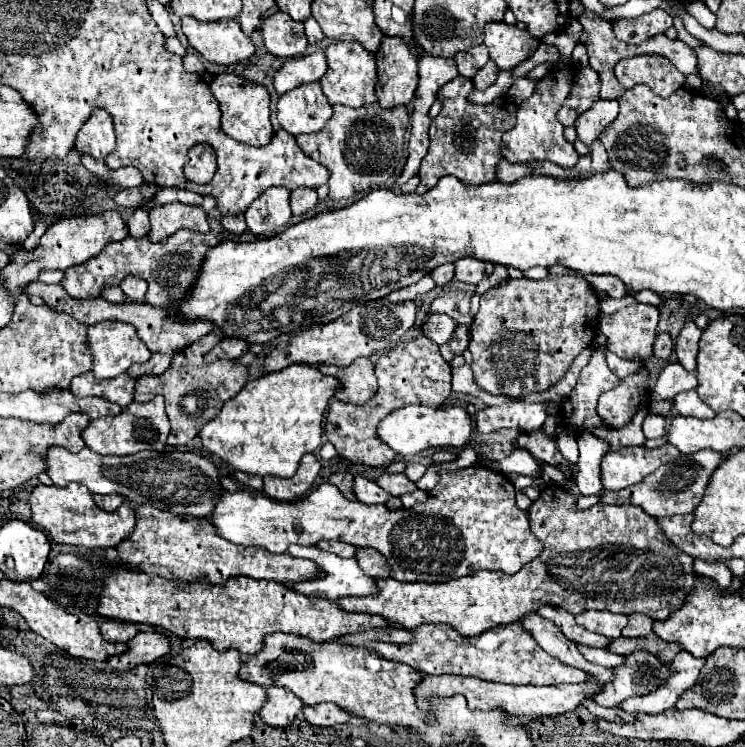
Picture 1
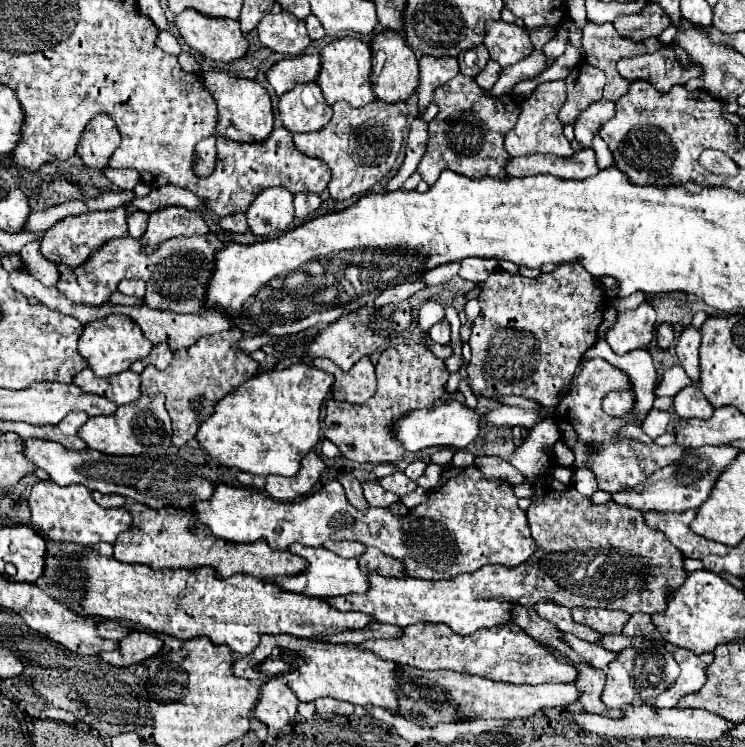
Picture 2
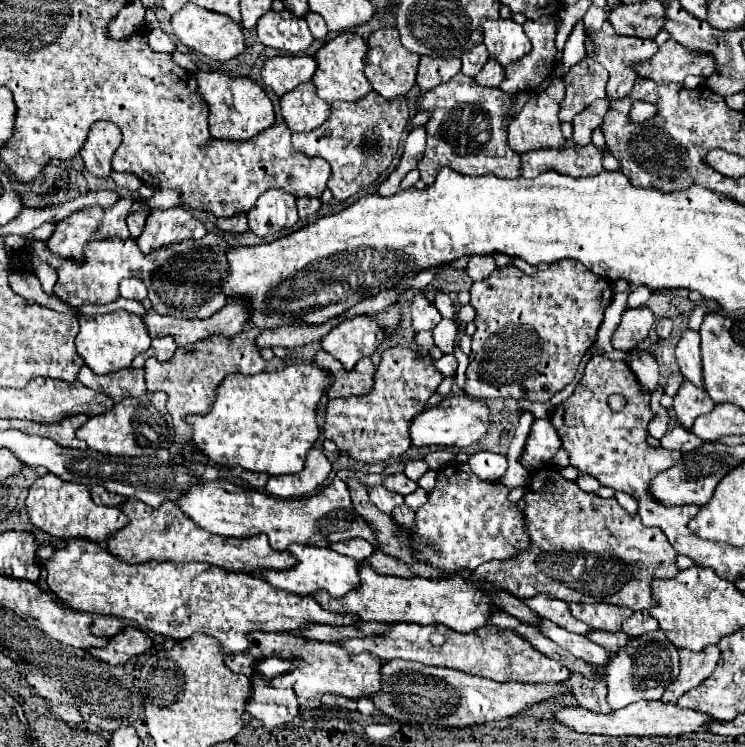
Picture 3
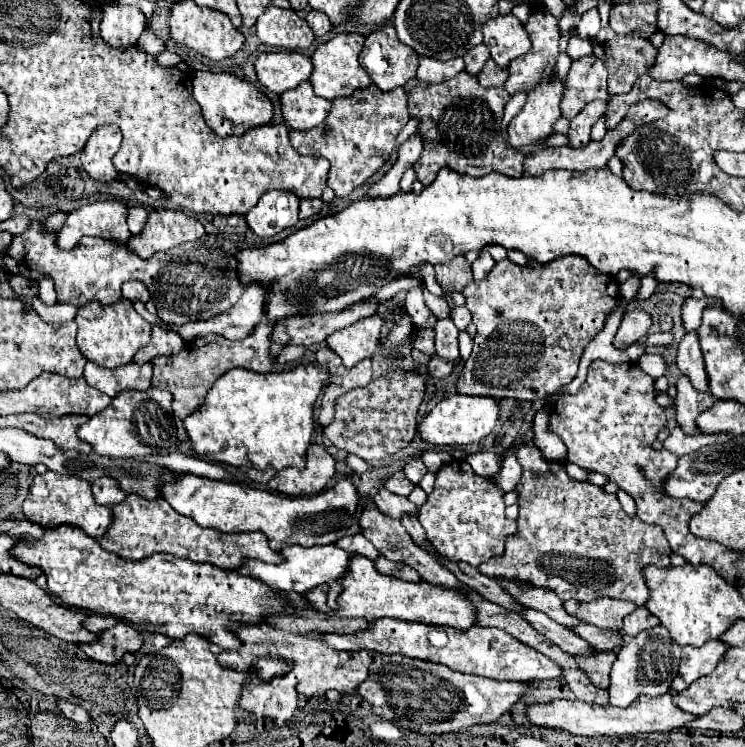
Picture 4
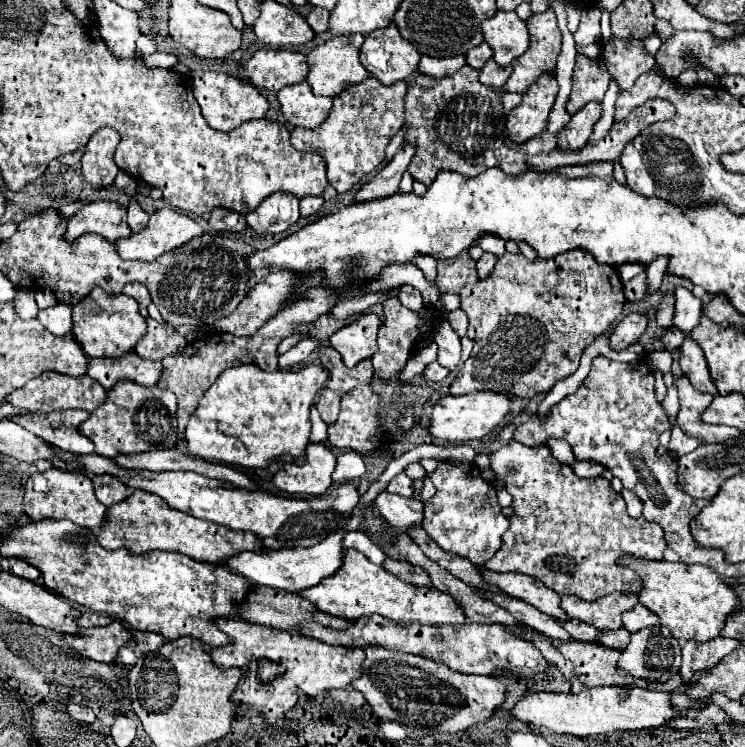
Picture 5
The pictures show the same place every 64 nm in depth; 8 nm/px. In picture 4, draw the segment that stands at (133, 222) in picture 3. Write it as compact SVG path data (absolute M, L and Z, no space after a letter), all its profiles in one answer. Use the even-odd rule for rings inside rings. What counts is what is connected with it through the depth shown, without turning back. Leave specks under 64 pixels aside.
M142 206L128 208L128 228L130 228L132 234L140 234L146 220L148 220L148 212Z

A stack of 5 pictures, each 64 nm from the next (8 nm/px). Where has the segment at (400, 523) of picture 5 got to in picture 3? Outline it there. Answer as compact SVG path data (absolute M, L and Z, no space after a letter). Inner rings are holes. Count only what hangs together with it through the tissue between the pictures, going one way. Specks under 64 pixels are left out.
M384 486L368 488L368 496L370 496L370 502L372 502L378 510L382 510L382 512L386 512L386 514L390 514L390 516L392 516L392 512L394 512L396 506L402 506L402 504L404 504L404 496L394 494L394 492L386 490Z

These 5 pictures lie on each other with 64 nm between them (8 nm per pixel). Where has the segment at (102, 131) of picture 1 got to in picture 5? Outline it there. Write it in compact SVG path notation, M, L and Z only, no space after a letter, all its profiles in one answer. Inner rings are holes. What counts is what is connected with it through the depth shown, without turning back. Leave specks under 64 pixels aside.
M112 128L98 130L86 144L82 156L82 176L92 188L108 188L114 184L118 166L114 162L114 150L120 136Z

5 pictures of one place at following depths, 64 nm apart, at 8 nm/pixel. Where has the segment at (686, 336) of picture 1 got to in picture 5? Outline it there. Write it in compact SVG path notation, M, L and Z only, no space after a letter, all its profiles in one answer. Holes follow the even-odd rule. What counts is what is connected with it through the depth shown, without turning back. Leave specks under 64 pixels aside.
M686 338L684 344L680 346L680 368L698 392L718 396L716 384L712 382L712 376L708 372L708 364L704 360L704 354L700 352L700 346L694 340Z

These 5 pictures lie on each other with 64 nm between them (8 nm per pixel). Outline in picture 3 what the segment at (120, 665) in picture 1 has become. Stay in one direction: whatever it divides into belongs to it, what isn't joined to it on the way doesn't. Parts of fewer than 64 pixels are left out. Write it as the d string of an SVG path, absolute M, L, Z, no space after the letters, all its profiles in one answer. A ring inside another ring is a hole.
M124 628L116 636L108 638L108 644L104 648L88 648L92 656L96 656L102 662L108 662L112 666L124 664L126 660L142 654L152 646L152 640L138 628Z

